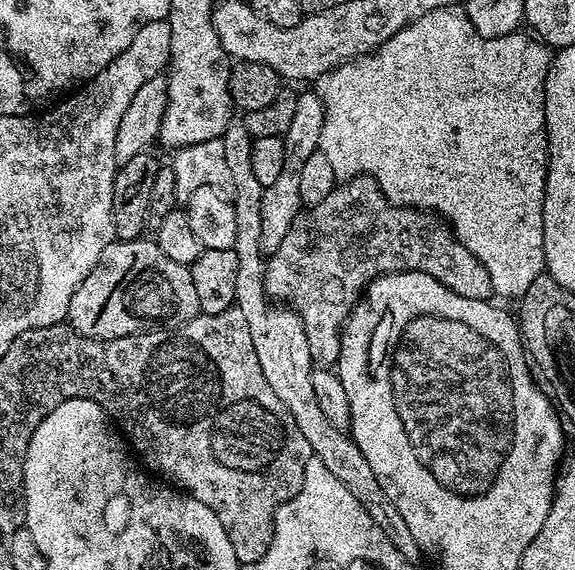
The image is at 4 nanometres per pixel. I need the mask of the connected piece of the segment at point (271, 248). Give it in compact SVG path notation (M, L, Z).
M315 91L297 93L295 116L291 119L291 127L284 136L283 171L279 174L279 179L275 179L275 183L264 186L263 220L261 220L261 230L259 230L262 254L268 255L276 251L279 243L283 243L283 238L287 236L291 223L295 223L295 219L303 211L299 199L299 171L303 171L303 163L307 163L307 159L311 159L311 155L318 152L323 135L324 118L325 108Z

